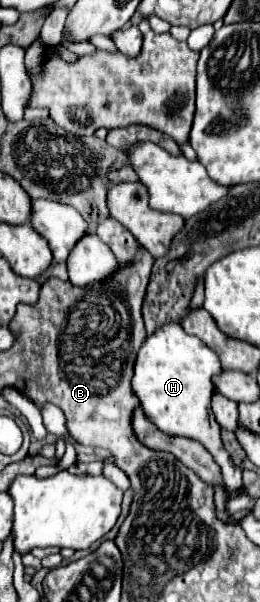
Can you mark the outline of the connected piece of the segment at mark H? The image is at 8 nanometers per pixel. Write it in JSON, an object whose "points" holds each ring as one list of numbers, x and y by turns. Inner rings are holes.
{"points":[[168,324,158,328,150,338,146,338,144,346,138,352,132,388,142,402,144,412,152,418,152,422,172,436,184,436,198,440,222,468,226,494,234,496,242,486,242,470,232,462,228,450,222,442,222,428,212,412,212,396,216,386,212,378,222,372,222,364,218,356,196,336,190,336,182,330,180,324]]}

